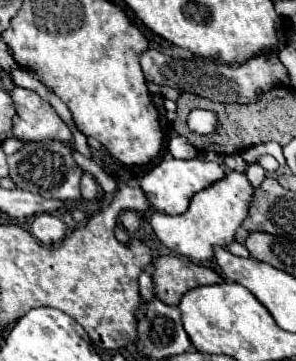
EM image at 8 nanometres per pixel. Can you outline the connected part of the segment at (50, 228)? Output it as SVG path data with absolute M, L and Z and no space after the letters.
M45 213L45 215L35 215L33 217L31 231L45 247L53 247L55 243L59 243L65 237L67 225L61 219Z

